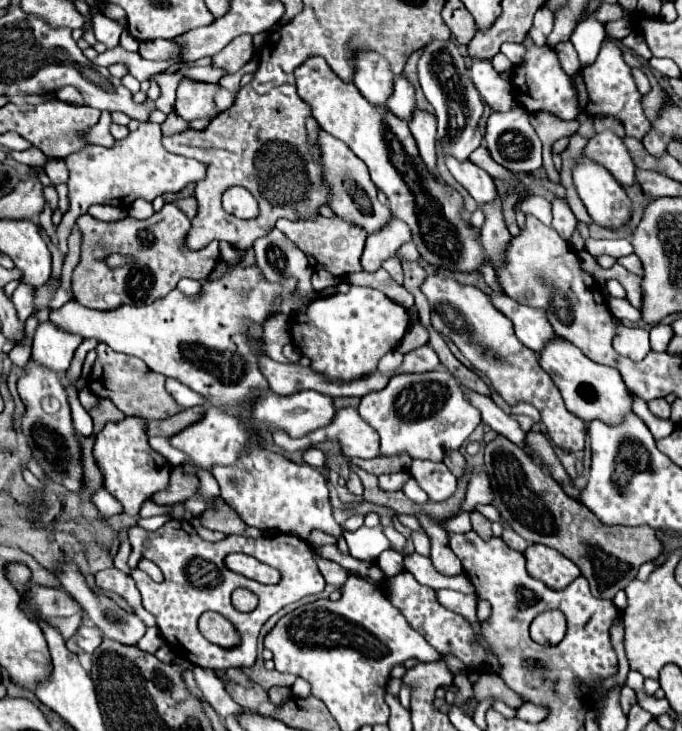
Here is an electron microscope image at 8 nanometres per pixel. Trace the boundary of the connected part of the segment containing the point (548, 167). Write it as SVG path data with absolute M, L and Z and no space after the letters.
M538 111L538 113L530 113L530 123L534 123L534 129L538 131L538 137L542 142L543 168L548 178L561 184L560 173L553 164L552 143L564 135L576 133L578 121L562 121L554 113Z

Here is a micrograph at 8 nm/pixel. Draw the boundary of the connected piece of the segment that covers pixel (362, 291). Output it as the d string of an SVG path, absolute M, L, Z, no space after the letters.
M352 287L348 293L336 293L330 297L314 299L304 313L290 317L290 335L294 345L300 349L304 357L310 359L310 369L324 375L328 381L356 381L368 373L374 373L378 361L392 349L398 347L406 329L408 329L408 313L398 303L390 301L380 291L370 287Z

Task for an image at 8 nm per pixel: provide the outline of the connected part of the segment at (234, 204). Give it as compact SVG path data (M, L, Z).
M230 187L224 193L224 209L230 215L242 217L242 219L252 219L252 217L258 215L256 199L242 187Z

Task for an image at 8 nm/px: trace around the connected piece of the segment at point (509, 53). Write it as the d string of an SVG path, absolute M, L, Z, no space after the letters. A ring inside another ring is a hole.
M504 43L502 47L500 47L500 51L512 61L512 65L516 67L516 65L520 65L522 63L522 59L524 59L524 55L526 55L526 45L524 43Z

